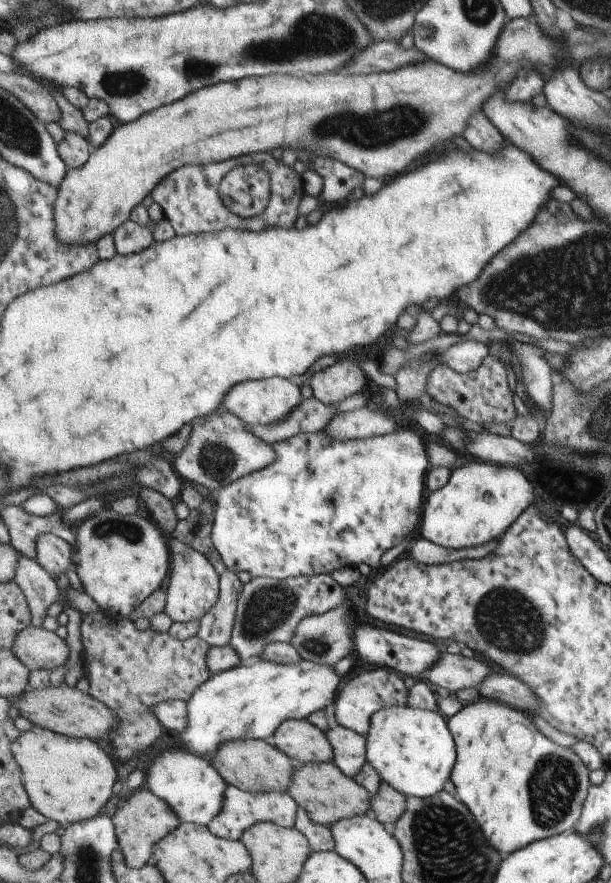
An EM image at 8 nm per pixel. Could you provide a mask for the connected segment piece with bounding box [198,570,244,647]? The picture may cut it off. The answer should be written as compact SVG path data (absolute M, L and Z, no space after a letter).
M229 570L220 575L220 585L220 599L200 620L201 628L198 632L198 636L211 647L224 647L230 644L238 602L244 587L237 573Z

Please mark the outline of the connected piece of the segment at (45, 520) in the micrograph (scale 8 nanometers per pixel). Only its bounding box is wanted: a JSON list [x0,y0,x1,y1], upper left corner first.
[1,506,59,558]

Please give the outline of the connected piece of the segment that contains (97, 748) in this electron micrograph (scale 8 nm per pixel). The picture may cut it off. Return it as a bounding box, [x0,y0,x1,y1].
[12,725,117,826]

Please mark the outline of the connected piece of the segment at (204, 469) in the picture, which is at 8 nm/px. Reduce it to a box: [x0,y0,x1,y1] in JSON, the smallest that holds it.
[174,411,277,492]

